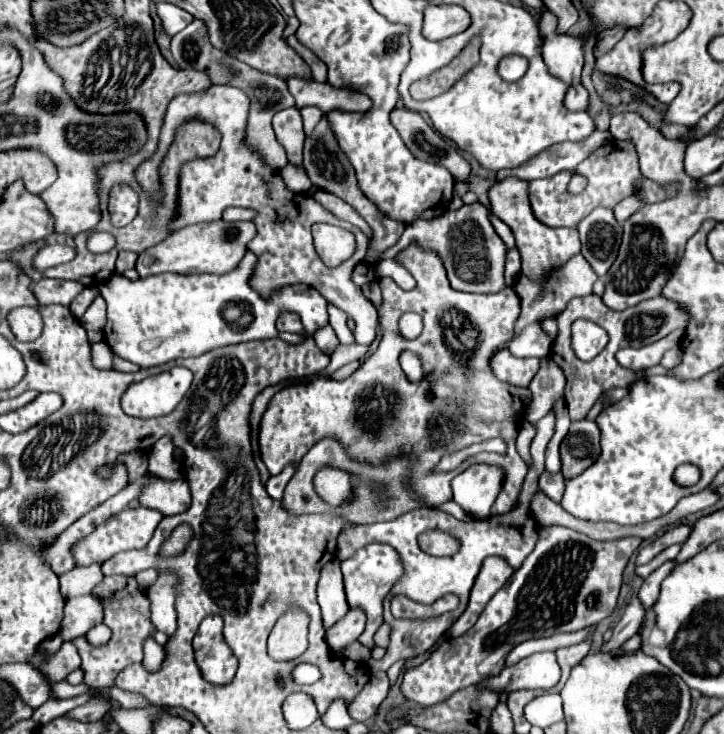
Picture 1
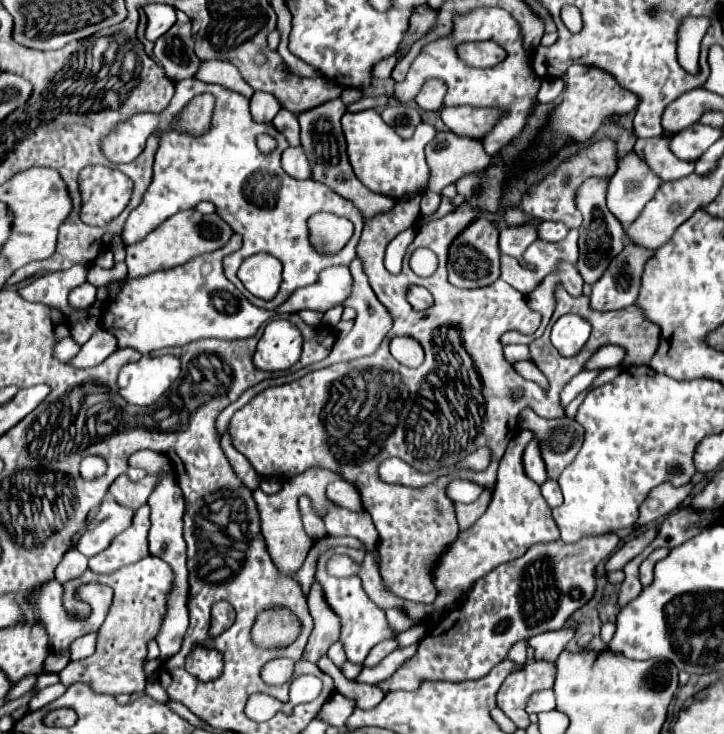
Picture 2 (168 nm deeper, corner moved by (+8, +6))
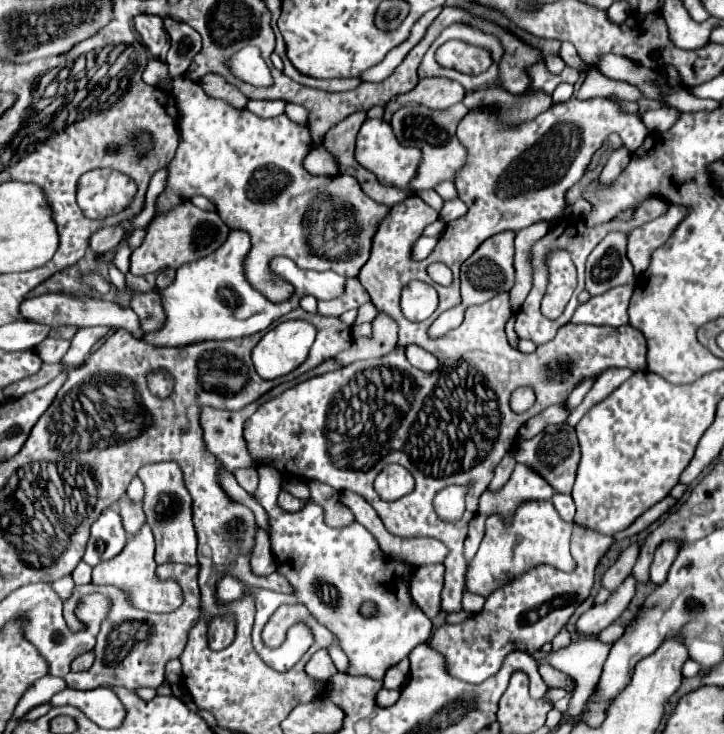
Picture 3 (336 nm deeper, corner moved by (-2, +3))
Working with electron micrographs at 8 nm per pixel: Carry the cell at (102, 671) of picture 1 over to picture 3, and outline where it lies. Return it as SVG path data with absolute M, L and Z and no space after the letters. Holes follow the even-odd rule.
M162 563L156 567L156 575L162 579L174 579L184 593L182 605L172 611L172 613L148 613L138 607L134 607L128 599L126 593L120 591L114 585L76 585L74 593L70 599L64 603L64 617L74 615L76 603L94 591L106 593L112 597L112 611L102 623L102 629L98 633L98 643L94 647L96 651L96 661L94 665L84 671L84 673L68 673L64 681L72 689L96 689L102 685L120 685L126 689L140 689L140 687L160 687L164 683L164 665L166 661L180 657L182 649L186 647L188 633L192 625L200 619L200 587L198 587L198 567L182 565L182 563ZM108 659L118 659L118 663L110 663Z

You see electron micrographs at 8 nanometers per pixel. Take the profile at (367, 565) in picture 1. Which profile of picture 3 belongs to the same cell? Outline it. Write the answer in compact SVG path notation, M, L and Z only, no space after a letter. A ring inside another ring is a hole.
M262 467L258 469L258 475L260 475L260 485L254 497L258 499L258 503L266 509L270 517L270 527L272 527L270 543L272 543L274 561L278 565L276 571L294 585L296 589L294 601L304 603L312 611L312 615L334 633L340 649L350 659L350 669L348 669L350 675L368 675L372 679L382 679L390 665L404 659L416 645L426 643L432 631L432 621L420 611L420 607L412 605L412 597L408 593L410 573L414 571L414 567L410 567L404 561L394 561L394 559L384 557L372 533L360 523L348 525L346 529L330 529L322 521L322 507L314 505L312 501L306 503L306 507L300 511L284 511L278 505L278 490L281 490L282 474L276 469ZM324 585L336 589L334 603L332 603L332 597L328 599L322 597ZM366 601L372 601L376 605L376 613L372 617L364 617L360 613L360 607Z

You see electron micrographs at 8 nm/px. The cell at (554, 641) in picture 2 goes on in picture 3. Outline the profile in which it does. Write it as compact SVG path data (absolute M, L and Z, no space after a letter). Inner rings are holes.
M628 577L612 595L606 603L602 605L594 605L592 609L588 609L586 613L580 615L580 619L576 621L576 631L580 637L590 637L590 635L598 635L602 629L606 629L614 619L618 619L622 615L622 611L628 607L630 599L634 597L634 587L636 581L634 577Z

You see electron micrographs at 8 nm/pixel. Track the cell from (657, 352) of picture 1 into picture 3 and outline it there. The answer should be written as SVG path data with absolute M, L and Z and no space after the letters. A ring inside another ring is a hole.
M596 379L582 381L582 383L580 383L580 385L578 385L578 387L576 387L572 393L570 393L570 397L566 399L566 405L568 405L568 409L570 409L570 411L572 411L572 409L574 409L574 407L576 407L576 405L582 401L582 399L584 399L584 395L586 395L586 393L592 389L594 381L596 381Z

